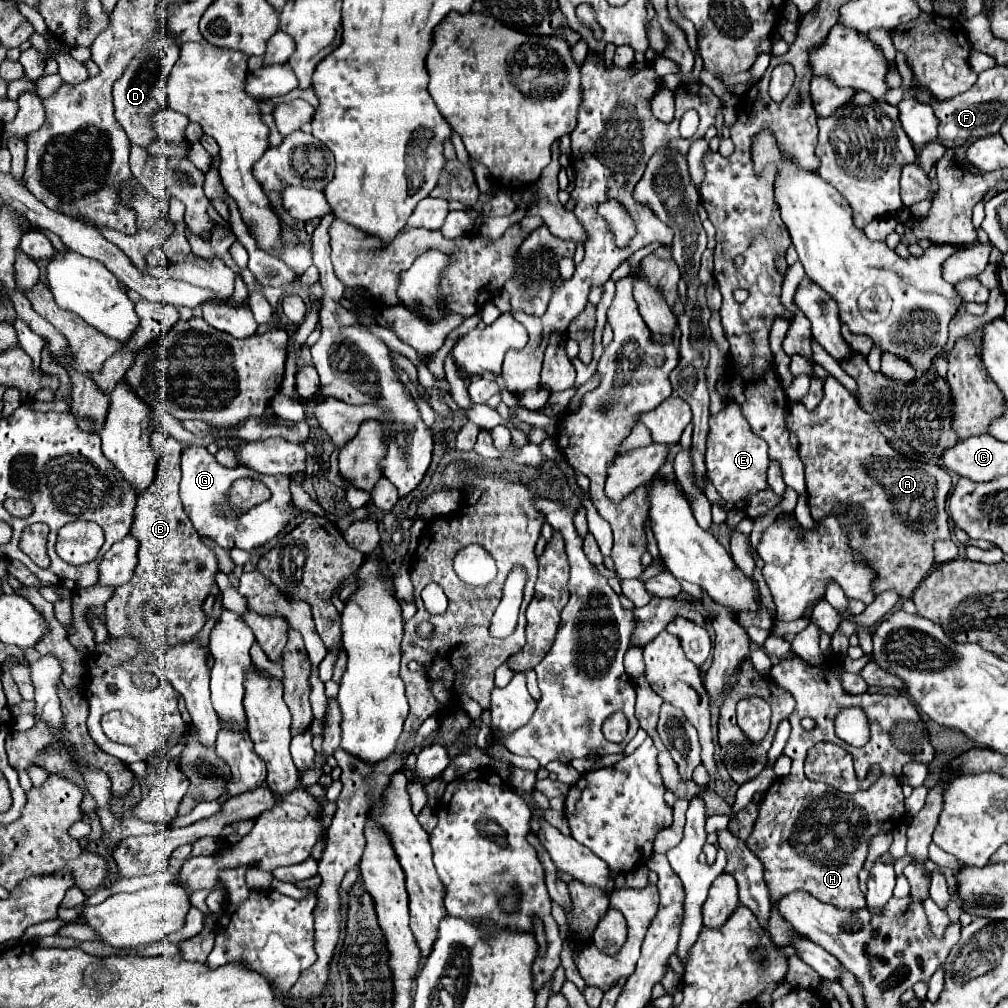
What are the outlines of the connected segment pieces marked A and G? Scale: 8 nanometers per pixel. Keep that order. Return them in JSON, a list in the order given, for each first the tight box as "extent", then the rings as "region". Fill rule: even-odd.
[{"extent":[788,374,952,596],"region":[[[830,374],[824,380],[824,398],[816,406],[816,410],[808,412],[802,404],[788,406],[788,428],[798,436],[800,442],[798,454],[806,468],[806,488],[812,518],[822,520],[824,514],[842,504],[858,504],[858,506],[862,504],[864,520],[848,524],[856,558],[866,560],[876,570],[878,574],[878,580],[874,580],[876,594],[892,588],[898,590],[900,596],[910,596],[922,582],[924,574],[928,574],[934,566],[934,548],[932,548],[934,540],[950,538],[950,526],[946,514],[946,498],[952,488],[950,474],[940,466],[916,462],[894,452],[894,448],[878,432],[874,420],[860,408],[860,404],[852,398],[852,394]]]},{"extent":[180,446,300,550],"region":[[[188,446],[182,454],[180,498],[182,498],[184,510],[188,512],[192,524],[200,536],[214,540],[220,548],[226,548],[226,550],[260,548],[266,542],[270,542],[274,536],[278,536],[294,518],[300,516],[300,510],[294,506],[288,486],[290,486],[288,476],[264,476],[264,474],[258,474],[244,466],[226,468],[226,466],[218,464],[214,460],[214,456],[208,454],[206,448],[200,448],[200,446]],[[238,478],[258,478],[260,482],[264,482],[270,488],[272,498],[262,502],[260,506],[254,506],[246,514],[232,518],[226,512],[226,492],[232,486],[232,482]]]}]

